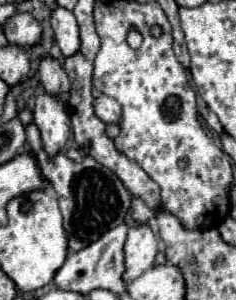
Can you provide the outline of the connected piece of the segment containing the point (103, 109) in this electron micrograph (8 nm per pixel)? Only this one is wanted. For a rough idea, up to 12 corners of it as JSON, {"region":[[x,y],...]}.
{"region":[[110,96],[94,100],[94,114],[118,124],[122,108]]}

